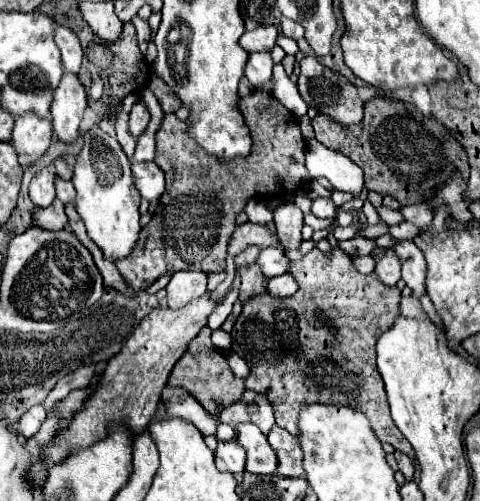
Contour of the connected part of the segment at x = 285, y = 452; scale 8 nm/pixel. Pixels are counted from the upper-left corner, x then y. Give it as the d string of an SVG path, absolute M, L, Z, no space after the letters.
M275 425L269 431L267 441L273 447L277 461L279 461L275 475L281 475L281 477L303 477L305 475L301 469L301 449L297 445L297 439L287 429L281 429L279 425Z

